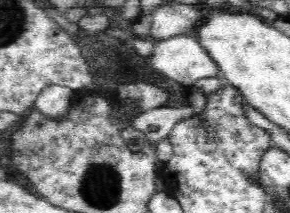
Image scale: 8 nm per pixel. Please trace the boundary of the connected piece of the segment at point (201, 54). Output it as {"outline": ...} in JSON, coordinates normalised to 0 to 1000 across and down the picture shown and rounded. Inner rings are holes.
{"outline":[[[669,160],[607,164],[521,202],[528,254],[507,268],[517,315],[634,404],[683,376],[755,357],[755,315]]]}

